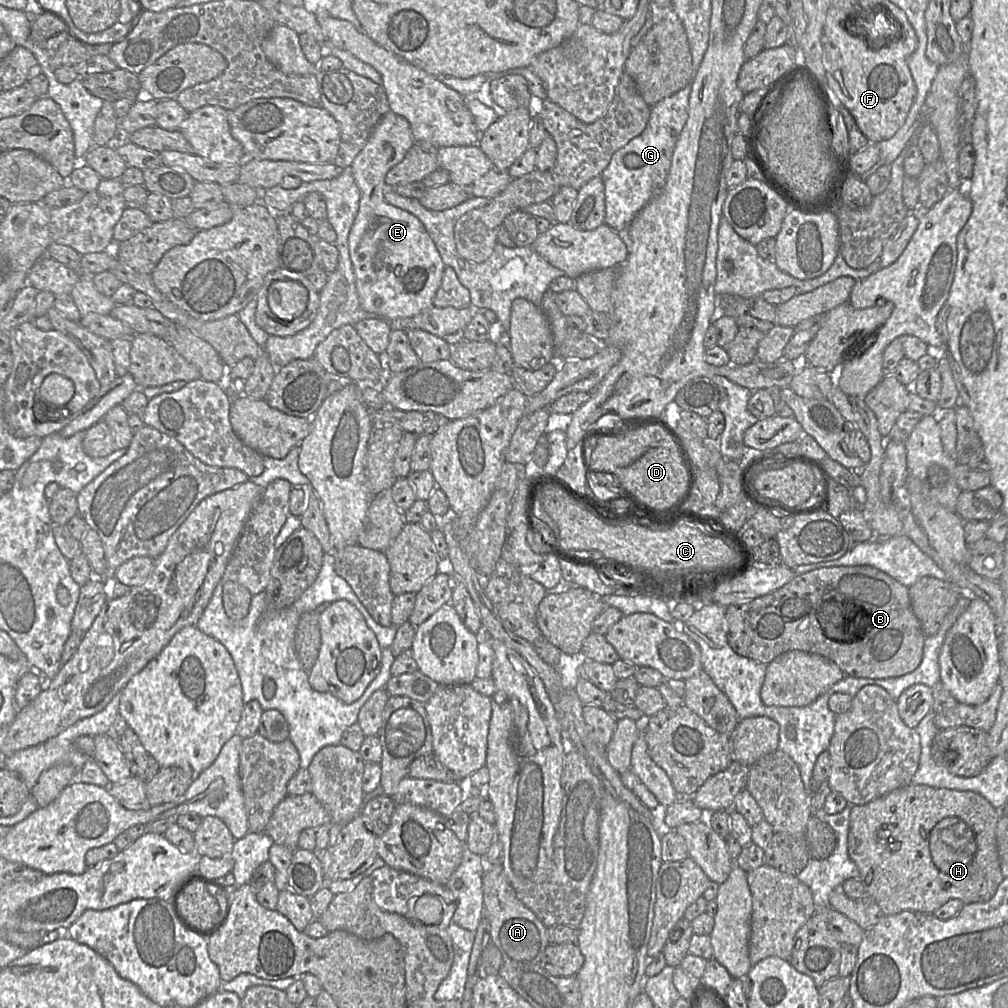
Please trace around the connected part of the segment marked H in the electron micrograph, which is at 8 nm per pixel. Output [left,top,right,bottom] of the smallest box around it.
[848,784,1004,916]

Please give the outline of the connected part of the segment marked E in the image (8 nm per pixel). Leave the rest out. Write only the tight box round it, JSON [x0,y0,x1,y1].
[349,110,444,326]

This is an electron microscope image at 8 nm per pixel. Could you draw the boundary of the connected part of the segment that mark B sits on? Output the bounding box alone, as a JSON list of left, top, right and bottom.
[726,565,925,679]

